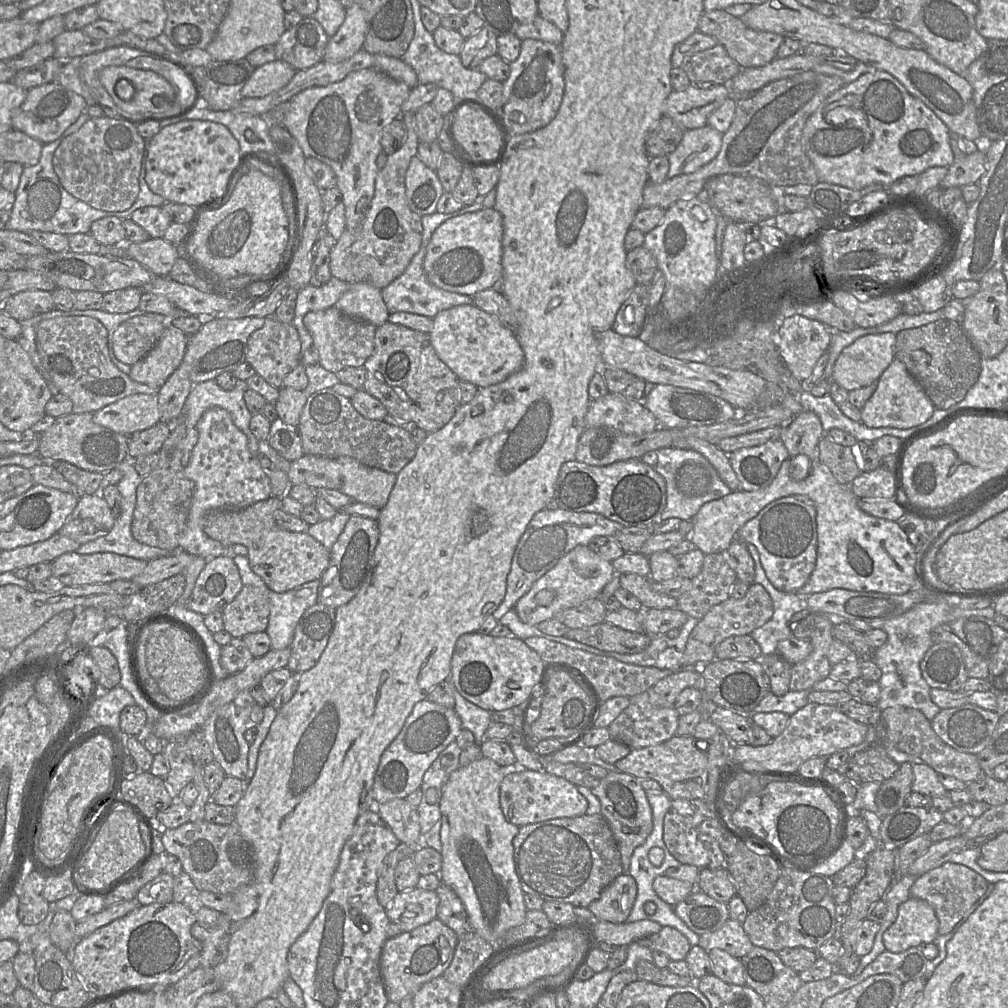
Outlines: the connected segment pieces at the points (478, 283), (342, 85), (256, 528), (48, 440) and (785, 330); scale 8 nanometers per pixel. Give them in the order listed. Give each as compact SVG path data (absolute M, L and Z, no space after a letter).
M494 207L483 208L443 222L434 231L426 248L423 268L432 284L450 292L474 296L480 291L497 288L503 278L503 217L501 213Z
M375 68L350 72L343 80L326 86L310 87L289 101L278 105L267 116L284 126L298 141L305 157L314 157L330 166L337 176L345 205L346 228L360 230L375 193L375 181L380 171L377 157L383 152L381 135L384 127L402 114L402 105L407 100L411 88Z
M270 497L258 501L242 510L212 510L203 518L203 531L210 538L219 541L225 547L242 544L247 547L249 565L274 592L284 593L313 580L320 580L330 566L330 551L319 541L306 533L291 532L277 526L274 512L281 509L281 498Z
M70 413L55 419L54 424L39 435L38 454L44 459L69 462L90 472L106 473L129 458L127 435L114 432L93 421L93 413Z
M792 315L783 321L777 320L777 346L781 358L790 373L805 382L811 375L818 359L828 350L832 330L819 320L811 320L800 315Z

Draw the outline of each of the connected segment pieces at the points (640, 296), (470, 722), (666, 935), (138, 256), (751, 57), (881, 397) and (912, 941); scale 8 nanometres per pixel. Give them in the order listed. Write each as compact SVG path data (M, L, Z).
M636 284L619 308L611 329L622 336L638 337L648 316L648 286Z
M450 676L444 681L446 684L450 683L453 689L455 698L454 710L461 720L462 728L470 730L475 737L475 743L481 746L484 739L487 739L486 730L493 721L491 712L464 698L455 688Z
M664 926L658 933L636 941L652 951L665 953L671 961L685 960L692 947L681 932L670 926Z
M149 238L140 243L124 243L123 255L138 261L154 276L168 276L178 259L176 245L164 238Z
M725 10L704 11L699 19L698 31L714 37L741 68L762 67L773 61L784 39L779 34L753 30L740 18L734 17Z
M894 358L877 380L877 387L861 410L861 421L868 427L906 429L926 422L935 407L922 385L909 373L905 364Z
M909 898L902 903L894 923L883 935L887 951L900 953L909 948L934 942L939 935L935 910L926 901Z

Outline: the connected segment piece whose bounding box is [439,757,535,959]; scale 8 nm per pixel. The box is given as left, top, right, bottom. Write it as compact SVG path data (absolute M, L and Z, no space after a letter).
M486 757L459 767L450 774L442 788L440 800L442 844L442 867L439 878L449 886L463 902L472 930L481 938L491 943L494 948L490 954L492 959L509 950L529 944L534 936L504 942L506 933L522 925L526 919L527 907L518 876L515 870L513 839L519 832L519 827L508 822L500 806L500 785L504 779L504 767Z

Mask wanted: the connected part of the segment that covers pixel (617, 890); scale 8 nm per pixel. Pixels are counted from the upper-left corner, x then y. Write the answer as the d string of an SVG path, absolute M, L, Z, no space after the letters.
M621 874L605 888L588 909L599 921L624 923L637 897L637 883L630 874Z

